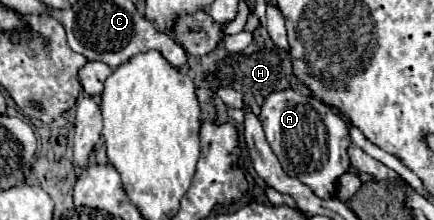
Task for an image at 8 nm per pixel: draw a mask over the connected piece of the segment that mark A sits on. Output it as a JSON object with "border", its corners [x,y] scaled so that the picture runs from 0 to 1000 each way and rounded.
{"border":[[[645,409],[613,436],[599,491],[599,555],[627,691],[650,745],[650,773],[714,845],[733,900],[765,900],[774,882],[779,809],[806,773],[806,718],[797,691],[806,664],[806,609],[793,545],[710,427]]]}

